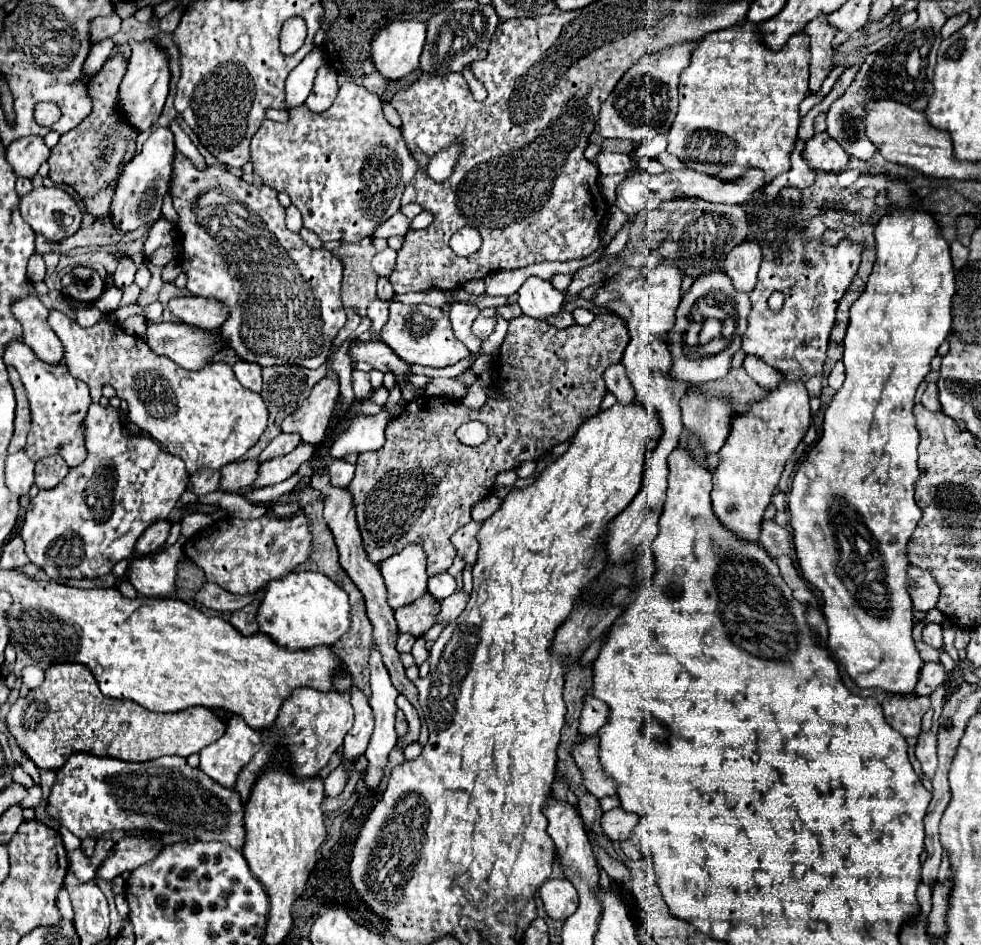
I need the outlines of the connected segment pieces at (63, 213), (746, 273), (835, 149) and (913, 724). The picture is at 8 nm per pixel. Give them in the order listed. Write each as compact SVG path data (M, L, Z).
M37 187L21 197L21 215L35 233L49 241L63 241L81 225L75 199L57 187Z
M745 239L735 245L725 259L725 273L733 279L735 289L749 293L757 283L761 265L761 247L755 239Z
M815 133L807 139L801 157L815 171L841 171L849 163L845 149L827 133Z
M887 697L883 701L885 719L905 739L921 735L921 719L929 709L929 697Z

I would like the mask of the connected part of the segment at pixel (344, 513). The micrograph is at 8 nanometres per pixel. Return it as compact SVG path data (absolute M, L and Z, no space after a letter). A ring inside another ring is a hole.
M319 469L317 473L313 473L311 477L311 485L313 489L321 491L323 493L323 505L325 505L325 521L329 525L329 529L333 531L335 535L335 543L337 543L337 549L339 549L339 563L341 567L347 571L349 577L353 577L353 583L359 587L359 591L363 593L365 597L365 605L367 605L367 617L371 619L373 623L373 639L377 641L377 649L381 651L383 655L383 663L385 667L389 669L389 675L391 675L391 683L395 685L395 689L399 693L403 693L411 705L419 711L419 717L423 719L423 709L421 705L417 703L417 687L409 681L409 677L405 675L405 667L399 659L399 651L395 649L395 643L397 643L397 623L395 623L395 617L393 617L393 609L389 607L387 603L387 587L383 583L383 577L381 577L381 571L377 565L373 565L363 549L363 543L361 543L361 533L359 533L359 527L357 527L357 519L355 519L355 509L353 509L353 497L349 493L347 487L335 487L331 485L331 477L329 477L329 471L327 469Z

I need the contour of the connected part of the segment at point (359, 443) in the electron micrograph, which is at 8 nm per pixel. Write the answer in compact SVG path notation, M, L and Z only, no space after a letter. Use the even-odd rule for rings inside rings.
M383 407L377 415L357 415L349 427L333 441L331 455L343 457L347 453L377 451L385 443L385 427L391 419L389 407Z

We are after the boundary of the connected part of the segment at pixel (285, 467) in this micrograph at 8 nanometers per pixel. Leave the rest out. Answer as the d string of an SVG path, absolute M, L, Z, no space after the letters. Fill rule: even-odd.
M299 443L295 451L291 451L289 455L281 455L275 457L271 461L265 461L259 469L257 469L257 479L253 483L253 489L261 489L267 485L277 485L281 481L285 481L287 477L291 477L299 465L303 465L305 461L309 461L313 457L315 449L309 443Z

